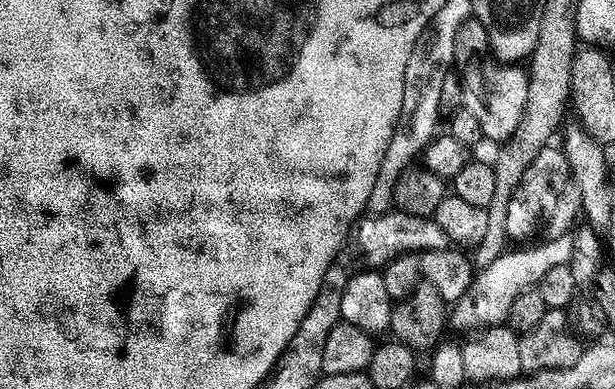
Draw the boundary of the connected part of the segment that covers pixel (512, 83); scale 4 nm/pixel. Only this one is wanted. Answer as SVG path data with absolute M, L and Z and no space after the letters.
M469 18L460 27L456 39L456 51L468 55L462 67L461 86L464 99L463 107L478 120L485 141L500 140L507 142L515 135L524 117L524 107L528 97L529 73L516 62L501 62L490 55L488 34L482 22Z

